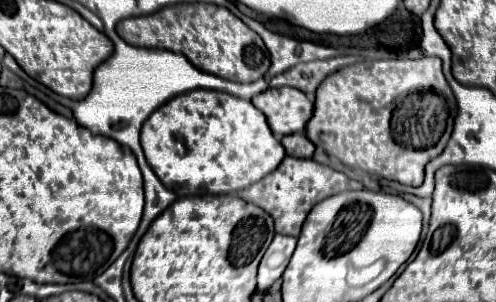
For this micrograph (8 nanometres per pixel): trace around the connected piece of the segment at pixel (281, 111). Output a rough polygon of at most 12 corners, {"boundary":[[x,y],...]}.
{"boundary":[[267,88],[251,102],[277,136],[303,130],[313,104],[301,90]]}

